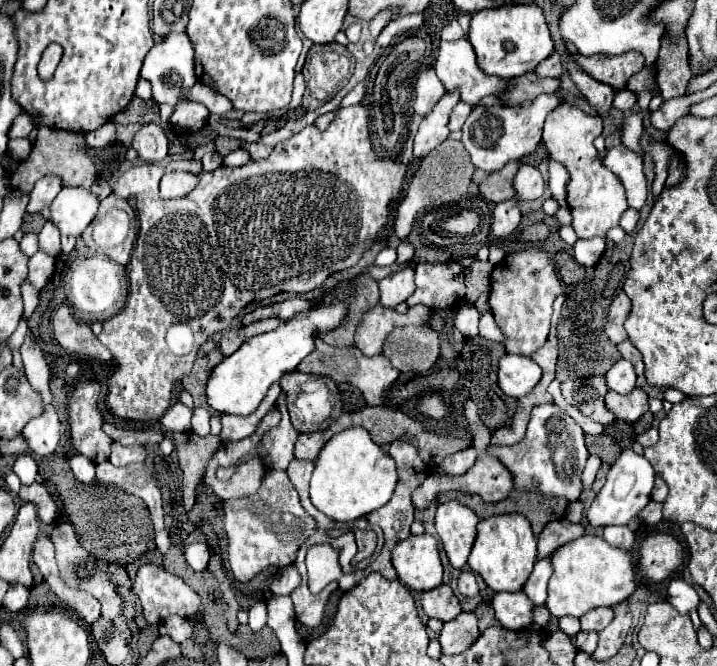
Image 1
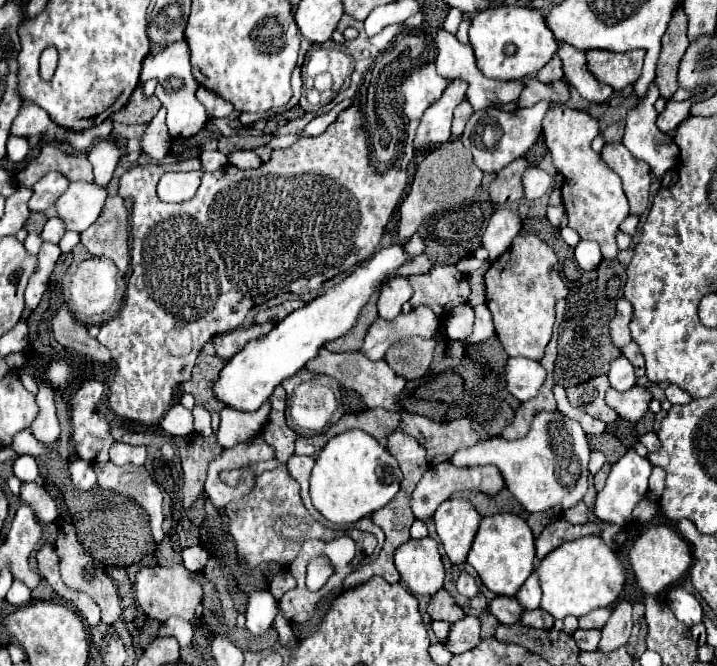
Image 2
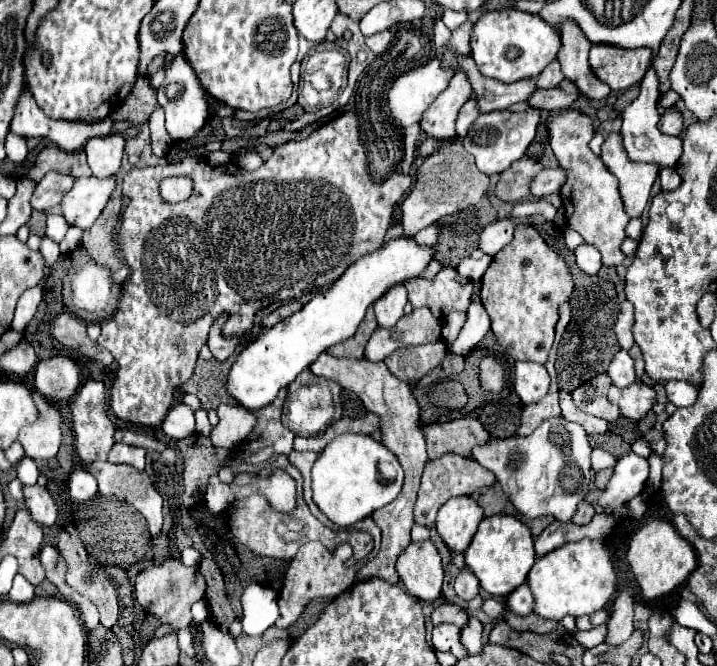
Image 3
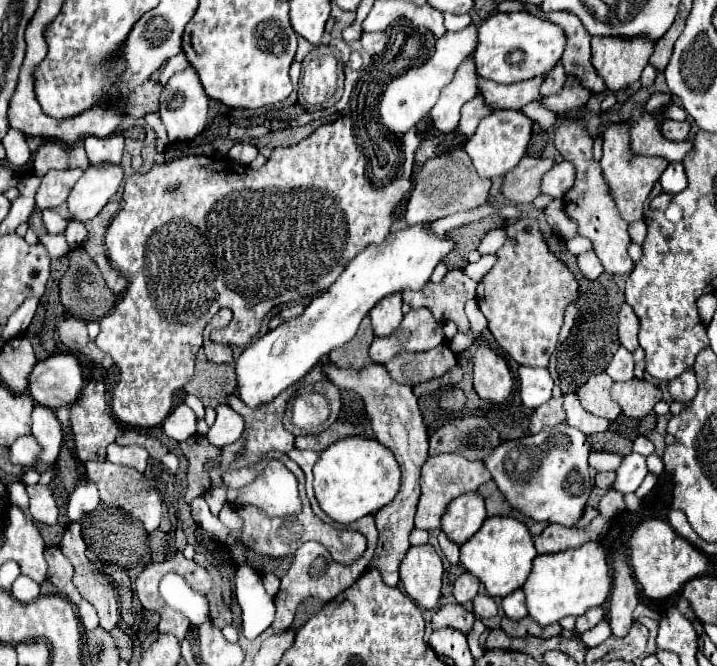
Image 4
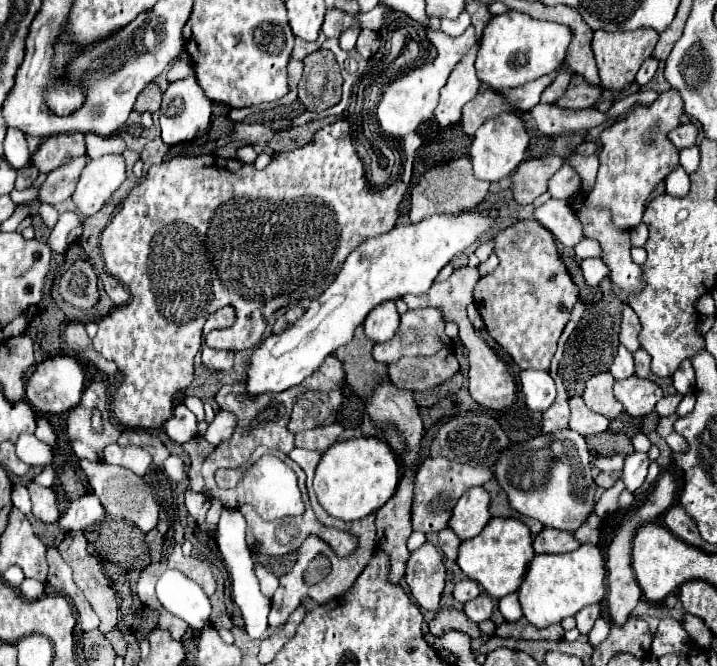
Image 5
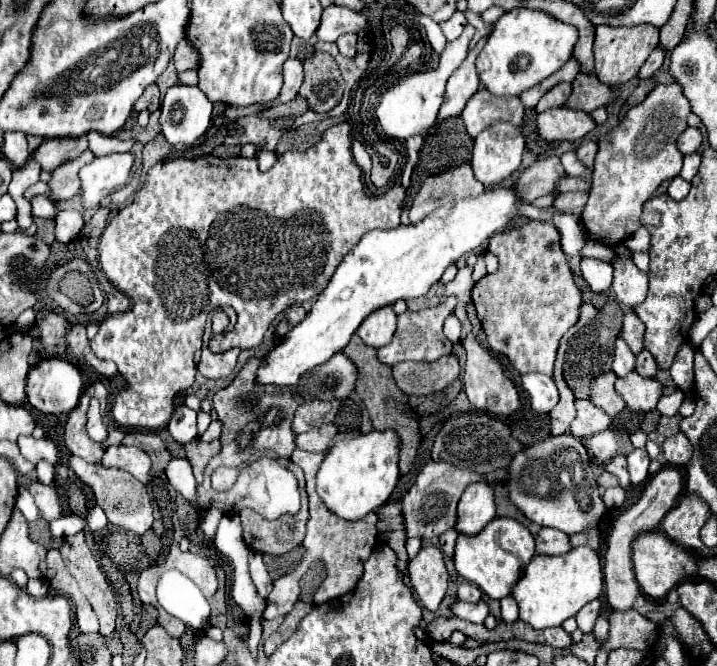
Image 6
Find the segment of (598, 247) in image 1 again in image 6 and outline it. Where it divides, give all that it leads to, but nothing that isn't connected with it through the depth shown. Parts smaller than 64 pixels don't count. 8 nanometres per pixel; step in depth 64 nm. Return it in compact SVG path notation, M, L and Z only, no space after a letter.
M582 258L580 268L584 280L594 292L608 292L612 284L612 264L594 258Z

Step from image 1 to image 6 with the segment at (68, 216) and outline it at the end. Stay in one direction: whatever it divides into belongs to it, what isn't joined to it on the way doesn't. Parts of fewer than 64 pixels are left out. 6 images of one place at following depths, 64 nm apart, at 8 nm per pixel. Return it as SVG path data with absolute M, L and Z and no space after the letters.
M110 154L94 158L88 166L80 170L80 200L84 210L96 208L106 196L120 190L130 174L134 156Z

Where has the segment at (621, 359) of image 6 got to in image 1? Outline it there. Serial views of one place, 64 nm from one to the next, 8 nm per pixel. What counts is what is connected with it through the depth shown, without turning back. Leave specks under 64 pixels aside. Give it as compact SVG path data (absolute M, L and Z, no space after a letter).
M618 360L606 374L606 384L618 394L630 394L636 388L636 372L628 360Z

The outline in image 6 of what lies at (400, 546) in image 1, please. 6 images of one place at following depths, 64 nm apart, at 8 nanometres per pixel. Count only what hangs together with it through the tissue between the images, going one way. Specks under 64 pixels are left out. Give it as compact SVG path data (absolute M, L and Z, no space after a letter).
M432 544L422 546L416 558L408 562L408 576L420 604L428 610L436 610L448 586L448 570L440 548Z

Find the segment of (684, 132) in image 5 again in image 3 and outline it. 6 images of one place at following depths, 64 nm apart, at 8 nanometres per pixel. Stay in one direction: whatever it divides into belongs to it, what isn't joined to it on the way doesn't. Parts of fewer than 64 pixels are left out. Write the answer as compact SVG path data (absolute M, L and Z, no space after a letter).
M668 108L668 110L666 110L666 114L662 114L662 116L660 116L658 128L660 128L660 132L664 132L664 134L680 136L680 134L682 134L682 130L684 130L682 114L680 114L676 108Z

